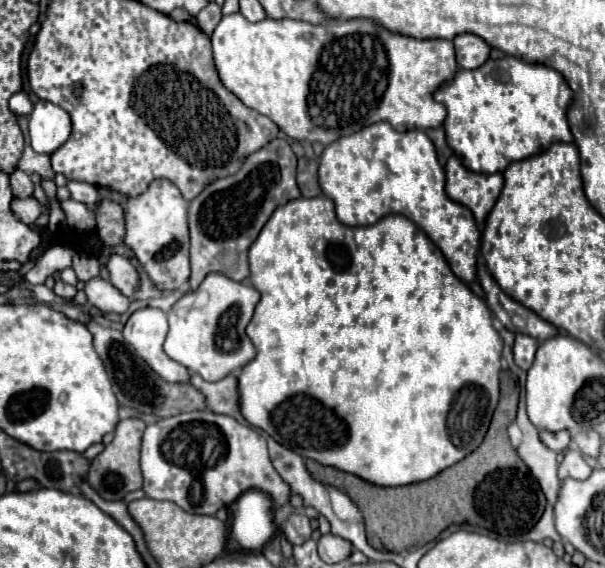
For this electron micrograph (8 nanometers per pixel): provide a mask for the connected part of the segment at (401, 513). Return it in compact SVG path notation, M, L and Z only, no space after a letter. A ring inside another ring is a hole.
M511 374L503 376L503 392L499 406L495 408L497 416L493 416L485 440L475 450L475 458L479 464L475 462L475 458L467 456L467 460L461 460L457 466L447 468L445 472L439 472L437 476L421 484L407 484L405 488L377 488L375 484L361 480L359 476L349 476L347 472L317 464L315 460L307 460L307 468L315 480L343 490L357 504L367 528L367 540L373 548L377 546L377 550L403 552L411 546L411 542L421 542L427 538L433 540L449 524L461 522L487 528L501 538L525 534L541 518L545 510L545 496L537 480L529 474L529 468L523 464L517 452L511 450L513 446L507 436L507 426L513 422L511 416L515 416L517 412L519 386L515 382L517 380ZM479 458L487 458L489 466L485 460Z

